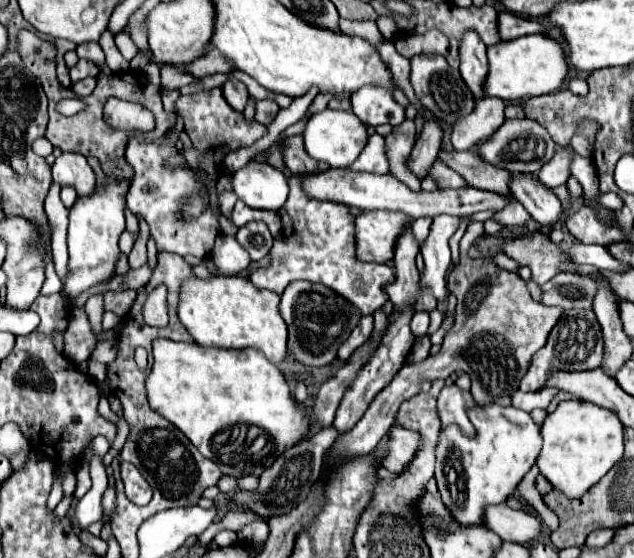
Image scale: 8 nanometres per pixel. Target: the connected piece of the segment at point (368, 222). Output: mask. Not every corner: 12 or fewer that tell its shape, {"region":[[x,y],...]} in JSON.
{"region":[[390,210],[356,216],[356,252],[388,264],[412,218]]}

